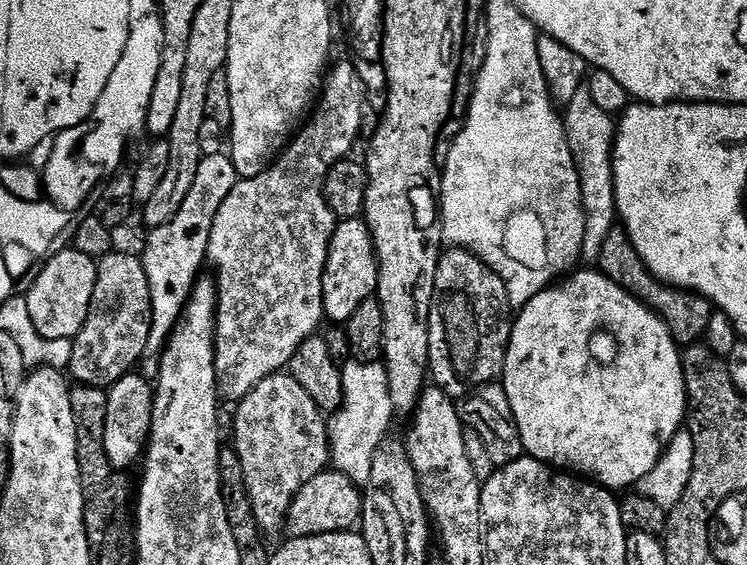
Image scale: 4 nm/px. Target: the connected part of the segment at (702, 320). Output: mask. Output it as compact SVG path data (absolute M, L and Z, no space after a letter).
M617 226L610 230L605 244L602 245L598 268L606 278L610 278L618 286L622 286L633 296L637 296L650 311L657 312L666 322L677 344L681 346L699 344L705 339L711 316L714 313L714 305L697 292L674 288L671 284L666 284L657 278L642 262L638 250L634 250L634 246L628 241L628 234L623 227Z

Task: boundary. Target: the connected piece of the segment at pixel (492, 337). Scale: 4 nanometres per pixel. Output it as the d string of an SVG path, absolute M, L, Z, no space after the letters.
M449 247L441 255L436 275L436 293L432 299L428 333L430 334L430 354L428 371L441 393L453 398L463 398L469 392L484 384L499 381L504 374L504 363L508 353L508 343L512 337L514 308L508 301L509 285L484 261L465 248Z

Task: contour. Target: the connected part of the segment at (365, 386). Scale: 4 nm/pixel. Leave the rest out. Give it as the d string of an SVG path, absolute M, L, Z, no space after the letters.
M351 362L344 364L344 405L331 417L328 426L330 441L330 464L335 471L349 476L358 486L367 486L370 482L370 470L374 470L374 454L378 446L389 435L394 409L388 385L388 369L380 362Z

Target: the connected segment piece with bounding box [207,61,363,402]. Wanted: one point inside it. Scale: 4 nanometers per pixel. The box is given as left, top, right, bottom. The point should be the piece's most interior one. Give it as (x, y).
(270, 240)

